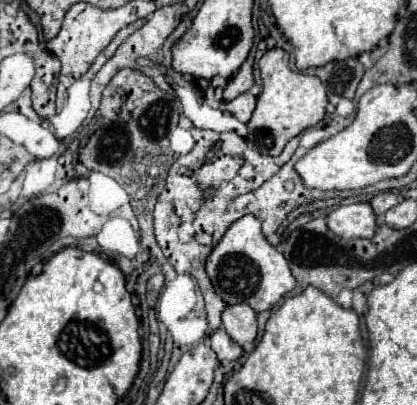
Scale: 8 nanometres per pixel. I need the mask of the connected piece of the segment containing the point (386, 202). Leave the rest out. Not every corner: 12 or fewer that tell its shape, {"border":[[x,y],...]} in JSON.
{"border":[[383,191],[371,199],[375,213],[385,213],[399,203],[391,191]]}

